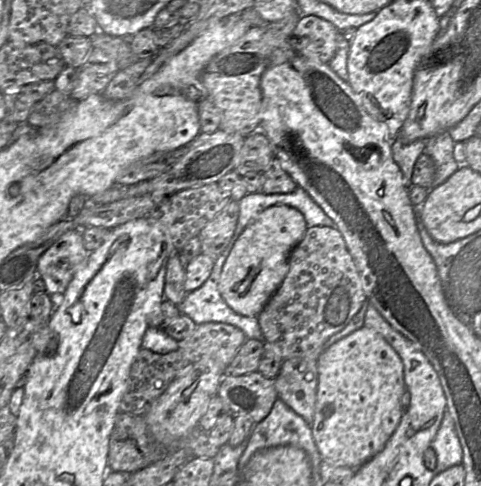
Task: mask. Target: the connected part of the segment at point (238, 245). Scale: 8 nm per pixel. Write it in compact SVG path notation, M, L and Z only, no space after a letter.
M286 205L266 208L245 228L226 259L219 280L219 292L232 310L247 317L261 313L288 274L290 253L307 228L303 214Z

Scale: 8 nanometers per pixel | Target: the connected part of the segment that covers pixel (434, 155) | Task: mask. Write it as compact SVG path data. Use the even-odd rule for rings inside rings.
M448 131L425 140L426 145L423 153L428 154L434 161L435 177L433 187L437 187L453 175L461 167L461 164L454 159L455 142Z

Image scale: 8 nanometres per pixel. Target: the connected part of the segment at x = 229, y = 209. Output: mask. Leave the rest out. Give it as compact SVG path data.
M230 201L199 233L201 253L216 260L229 244L239 218L239 201Z

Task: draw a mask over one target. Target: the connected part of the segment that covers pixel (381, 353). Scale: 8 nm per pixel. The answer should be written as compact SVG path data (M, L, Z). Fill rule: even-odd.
M365 326L325 349L317 362L318 387L311 424L313 440L324 462L359 468L385 447L400 423L402 396L406 391L403 362L380 333Z

